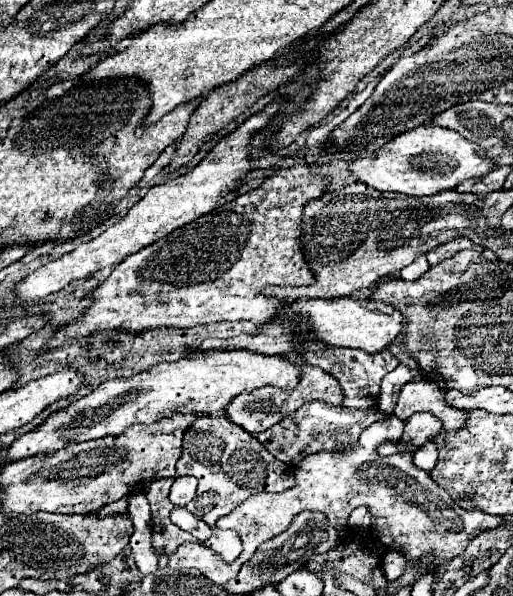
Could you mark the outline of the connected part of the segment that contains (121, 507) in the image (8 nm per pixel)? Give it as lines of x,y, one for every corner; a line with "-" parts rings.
122,497
120,501
102,505
100,511
94,511
94,513
100,515
100,517
104,517
104,515
108,515
108,513
126,513
126,511
128,511
128,497

